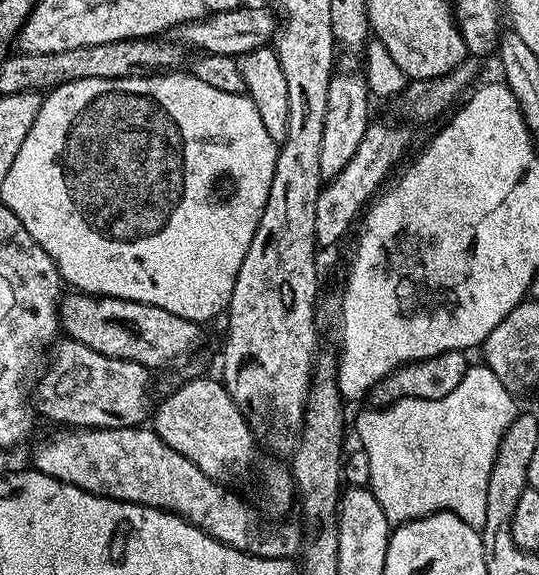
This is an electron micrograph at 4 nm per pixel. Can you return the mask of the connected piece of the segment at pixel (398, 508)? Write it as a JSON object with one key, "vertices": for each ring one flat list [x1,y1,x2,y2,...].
{"vertices":[[487,365,479,366,469,366,466,377,462,377,462,385,458,385,458,389,454,389,454,393,446,393,446,397,438,397,437,399,399,399,397,403,389,403,387,406,372,405,369,411,357,413,356,435,360,438,358,447,359,450,366,453,366,457,370,460,368,487,374,493,378,505,382,505,382,513,386,513,386,521,389,525,409,523,411,519,421,519,439,511,454,513,458,517,462,517,462,521,466,521,466,525,477,529,482,529,486,525,486,489,490,481,491,470,494,469,494,461,498,457,502,437,506,433,506,429,510,429,510,425,516,420,518,408,516,408,517,396,508,391,506,385,502,385,502,381,498,381,498,377]]}

